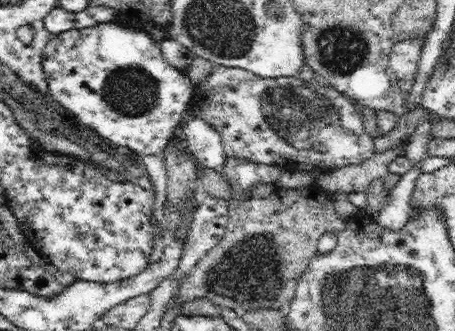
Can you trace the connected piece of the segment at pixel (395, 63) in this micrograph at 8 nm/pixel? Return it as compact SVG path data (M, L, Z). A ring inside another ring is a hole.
M416 37L395 43L391 48L389 64L395 72L398 88L403 93L409 92L414 84L424 40Z

